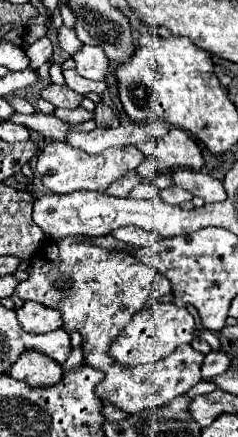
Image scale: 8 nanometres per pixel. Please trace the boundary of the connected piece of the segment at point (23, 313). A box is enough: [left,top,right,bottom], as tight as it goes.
[16,301,62,333]

